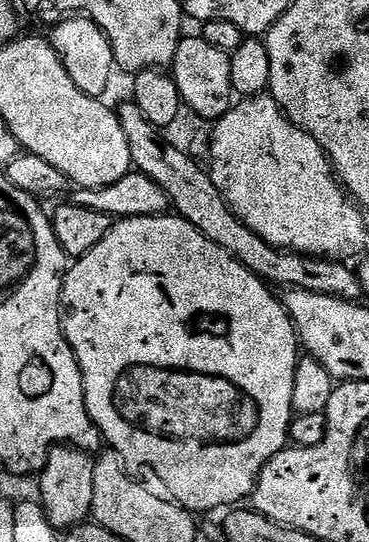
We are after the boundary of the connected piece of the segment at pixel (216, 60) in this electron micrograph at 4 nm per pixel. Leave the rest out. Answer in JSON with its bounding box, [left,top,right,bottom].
[170,36,234,123]

